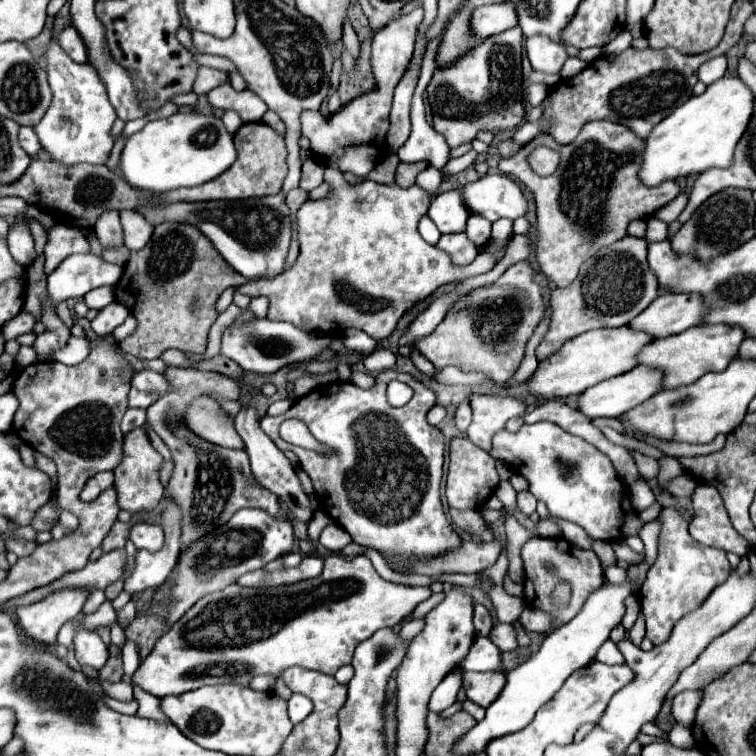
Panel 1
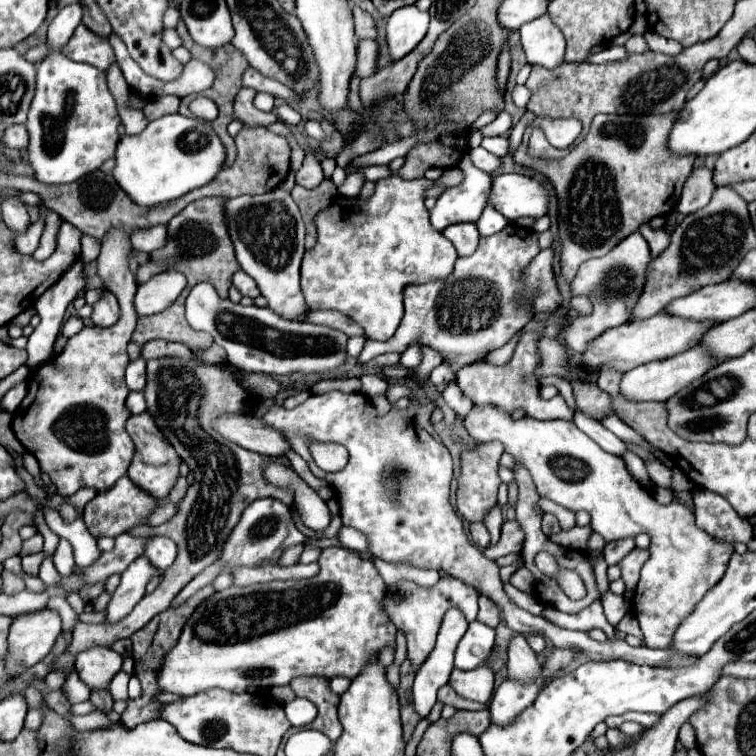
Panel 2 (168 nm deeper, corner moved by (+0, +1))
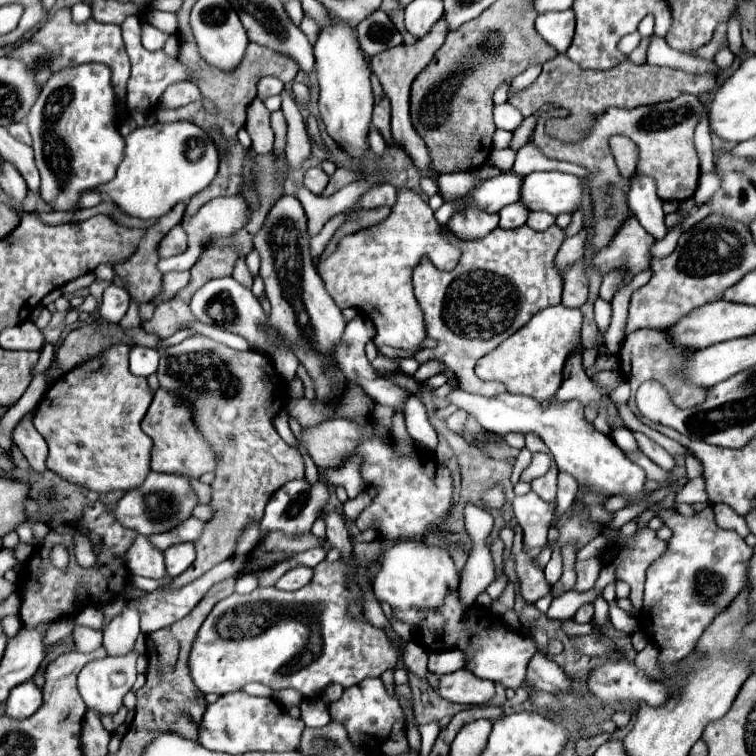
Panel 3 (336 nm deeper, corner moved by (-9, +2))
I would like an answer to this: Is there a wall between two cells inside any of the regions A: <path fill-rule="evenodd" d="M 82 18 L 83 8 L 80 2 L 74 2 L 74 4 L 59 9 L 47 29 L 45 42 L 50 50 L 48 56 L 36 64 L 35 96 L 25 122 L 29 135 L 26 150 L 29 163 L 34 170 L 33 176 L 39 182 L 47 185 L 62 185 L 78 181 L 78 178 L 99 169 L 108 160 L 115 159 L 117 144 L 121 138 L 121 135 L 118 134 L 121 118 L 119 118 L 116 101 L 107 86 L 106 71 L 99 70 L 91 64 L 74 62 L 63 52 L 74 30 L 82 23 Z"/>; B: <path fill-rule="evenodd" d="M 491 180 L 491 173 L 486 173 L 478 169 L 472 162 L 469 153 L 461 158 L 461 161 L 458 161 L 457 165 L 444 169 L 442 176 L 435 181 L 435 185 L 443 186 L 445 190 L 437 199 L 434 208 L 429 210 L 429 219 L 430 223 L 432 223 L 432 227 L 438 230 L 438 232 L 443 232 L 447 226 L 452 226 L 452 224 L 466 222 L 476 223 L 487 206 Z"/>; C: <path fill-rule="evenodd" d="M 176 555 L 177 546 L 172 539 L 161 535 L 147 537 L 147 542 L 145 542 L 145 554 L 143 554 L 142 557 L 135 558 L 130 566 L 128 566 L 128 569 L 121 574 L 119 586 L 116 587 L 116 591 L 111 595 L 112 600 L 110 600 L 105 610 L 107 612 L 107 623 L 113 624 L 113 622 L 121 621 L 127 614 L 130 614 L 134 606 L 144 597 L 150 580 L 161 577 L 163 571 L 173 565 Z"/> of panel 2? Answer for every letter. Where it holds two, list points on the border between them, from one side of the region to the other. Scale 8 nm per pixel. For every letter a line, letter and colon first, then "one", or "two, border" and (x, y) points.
A: one
B: two, border (457, 165), (463, 173), (463, 180), (456, 185), (445, 188)
C: two, border (143, 554), (156, 568), (163, 570)

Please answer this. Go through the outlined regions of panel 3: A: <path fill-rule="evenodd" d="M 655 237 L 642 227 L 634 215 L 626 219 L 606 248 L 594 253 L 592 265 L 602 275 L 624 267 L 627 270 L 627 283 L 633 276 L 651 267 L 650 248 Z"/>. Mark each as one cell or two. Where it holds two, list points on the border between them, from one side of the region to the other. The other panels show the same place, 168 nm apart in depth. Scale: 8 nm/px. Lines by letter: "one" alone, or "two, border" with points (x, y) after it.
A: one

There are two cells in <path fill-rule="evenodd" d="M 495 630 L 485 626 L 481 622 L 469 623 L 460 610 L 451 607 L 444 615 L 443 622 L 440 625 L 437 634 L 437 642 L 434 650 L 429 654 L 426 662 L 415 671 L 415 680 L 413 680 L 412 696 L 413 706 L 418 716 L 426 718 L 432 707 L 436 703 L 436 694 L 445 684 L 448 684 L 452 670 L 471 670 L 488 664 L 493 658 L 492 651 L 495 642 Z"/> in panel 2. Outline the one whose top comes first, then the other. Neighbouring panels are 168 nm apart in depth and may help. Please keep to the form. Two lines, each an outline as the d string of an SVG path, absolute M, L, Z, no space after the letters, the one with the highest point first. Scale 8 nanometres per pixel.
M454 607L447 610L437 634L437 642L434 650L429 654L426 662L420 666L420 669L415 671L415 680L413 680L412 687L413 706L418 716L421 718L426 718L430 714L432 707L437 701L436 694L438 690L445 684L448 684L451 672L455 668L455 650L462 636L468 631L468 626L469 622L466 620L465 616L461 614L460 610Z
M471 622L455 650L454 667L471 670L488 664L493 658L495 630L481 622Z

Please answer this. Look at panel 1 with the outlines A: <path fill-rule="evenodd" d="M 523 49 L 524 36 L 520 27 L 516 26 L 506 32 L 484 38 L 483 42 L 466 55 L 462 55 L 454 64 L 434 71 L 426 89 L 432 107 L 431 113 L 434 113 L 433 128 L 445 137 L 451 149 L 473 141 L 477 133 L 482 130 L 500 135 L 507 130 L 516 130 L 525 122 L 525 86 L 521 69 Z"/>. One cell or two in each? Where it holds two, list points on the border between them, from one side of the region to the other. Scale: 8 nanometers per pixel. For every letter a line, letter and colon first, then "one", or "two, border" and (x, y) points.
A: one

